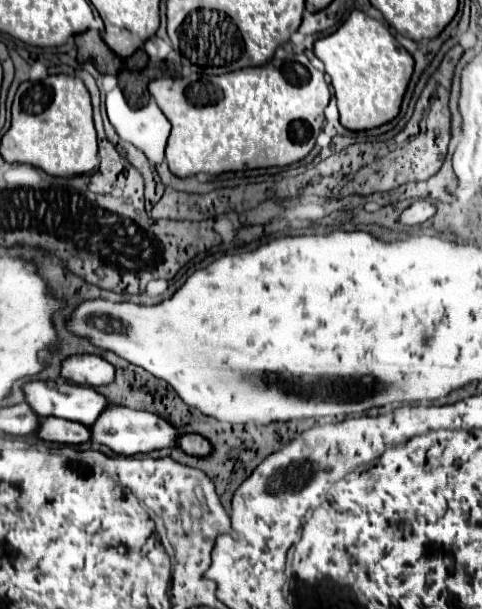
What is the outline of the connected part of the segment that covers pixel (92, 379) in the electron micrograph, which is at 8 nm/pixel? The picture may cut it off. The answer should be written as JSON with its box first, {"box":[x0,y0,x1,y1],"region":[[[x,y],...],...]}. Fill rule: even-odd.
{"box":[61,355,115,385],"region":[[[75,355],[65,359],[61,375],[77,385],[109,385],[115,381],[115,367],[99,355]]]}

